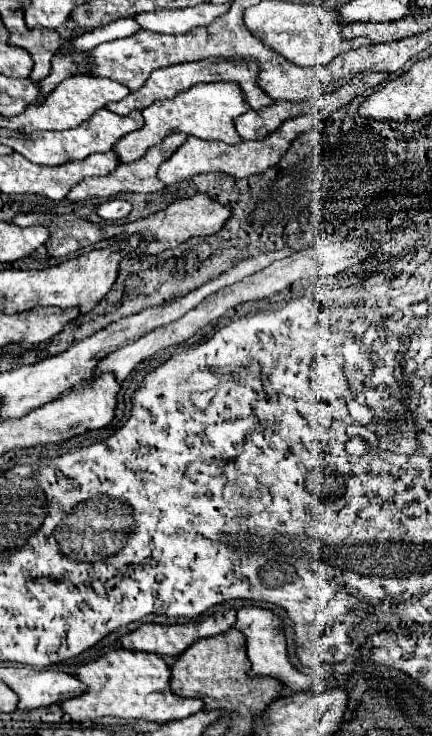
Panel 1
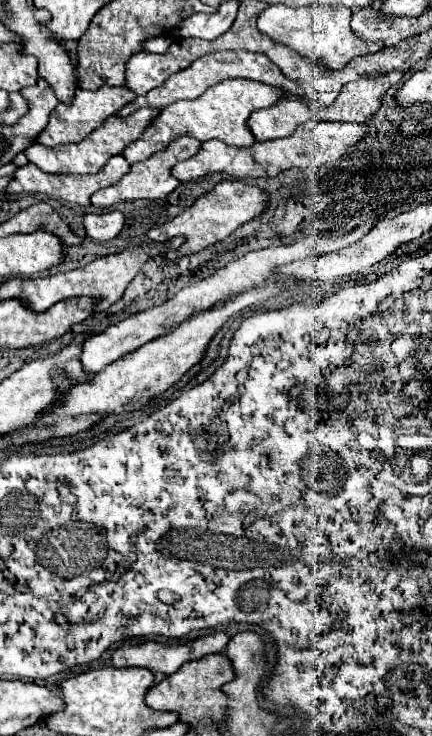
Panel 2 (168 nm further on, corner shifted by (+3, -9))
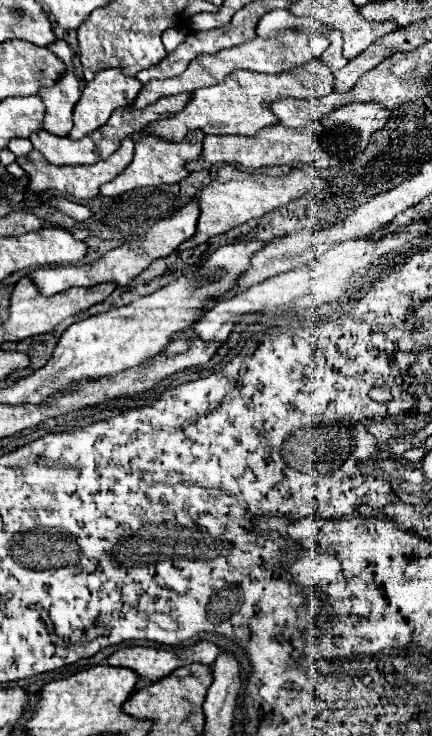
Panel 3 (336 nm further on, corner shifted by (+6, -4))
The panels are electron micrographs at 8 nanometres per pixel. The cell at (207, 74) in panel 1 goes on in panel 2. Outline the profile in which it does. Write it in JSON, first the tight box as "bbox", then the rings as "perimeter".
{"bbox":[118,50,304,117],"perimeter":[[[227,50],[221,52],[214,52],[212,55],[204,55],[198,61],[194,61],[188,69],[172,75],[166,79],[166,83],[162,83],[160,87],[152,89],[148,95],[136,97],[132,103],[128,103],[118,115],[126,117],[134,111],[138,111],[140,107],[158,107],[164,109],[168,107],[172,101],[178,99],[196,99],[200,97],[208,87],[228,79],[228,77],[244,77],[244,79],[256,79],[262,83],[270,83],[276,87],[282,87],[284,91],[290,93],[290,97],[302,97],[304,89],[302,85],[296,85],[296,81],[288,81],[288,77],[284,77],[284,73],[280,73],[280,67],[274,65],[272,61],[268,61],[268,57],[264,57],[264,53],[248,53],[248,51]]]}

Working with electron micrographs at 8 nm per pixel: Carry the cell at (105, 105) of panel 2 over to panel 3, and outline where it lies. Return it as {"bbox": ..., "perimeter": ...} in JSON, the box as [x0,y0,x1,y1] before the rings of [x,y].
{"bbox":[69,68,141,140],"perimeter":[[[109,68],[109,70],[97,72],[97,76],[91,82],[85,84],[85,88],[81,92],[81,98],[73,108],[73,128],[69,132],[69,138],[73,138],[73,140],[83,138],[89,132],[97,130],[99,126],[103,126],[109,120],[111,112],[117,110],[117,108],[129,106],[135,100],[139,90],[141,90],[141,82],[137,78],[123,76],[121,70],[117,70],[117,68]]]}

